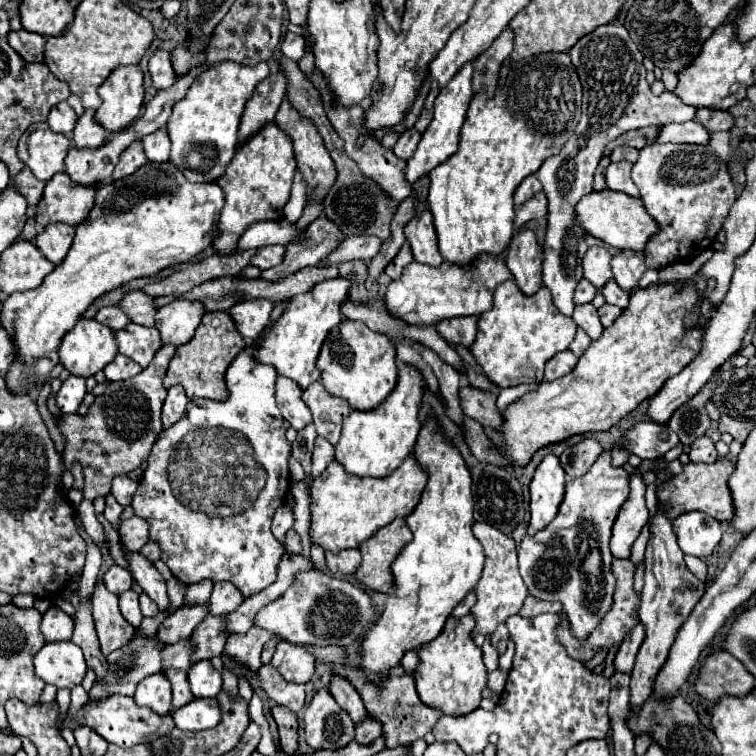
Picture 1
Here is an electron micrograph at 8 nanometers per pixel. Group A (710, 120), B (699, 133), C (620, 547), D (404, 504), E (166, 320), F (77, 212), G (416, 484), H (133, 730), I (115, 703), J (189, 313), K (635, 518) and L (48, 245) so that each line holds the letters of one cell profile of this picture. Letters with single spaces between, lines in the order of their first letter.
A
B
C K
D G
E J
F
H I
L

